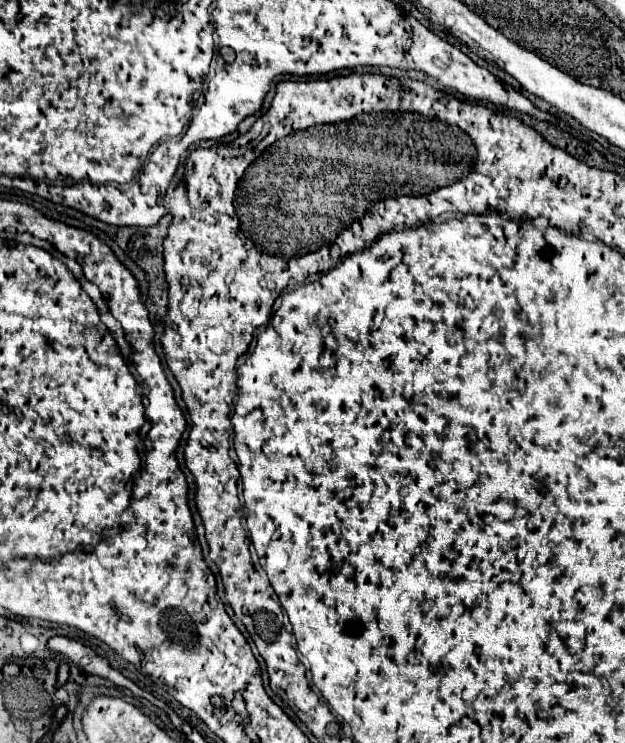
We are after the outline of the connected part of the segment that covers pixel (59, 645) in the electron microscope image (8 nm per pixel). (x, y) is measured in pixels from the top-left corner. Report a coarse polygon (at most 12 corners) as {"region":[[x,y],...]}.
{"region":[[66,636],[48,640],[52,654],[62,654],[74,664],[93,650]]}

